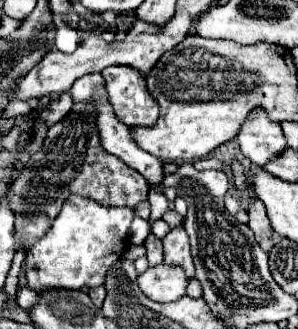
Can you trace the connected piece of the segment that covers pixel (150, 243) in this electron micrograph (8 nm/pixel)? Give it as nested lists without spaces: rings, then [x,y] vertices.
[[[149,234],[143,242],[145,250],[147,250],[147,258],[149,258],[149,266],[155,266],[163,260],[163,246],[161,246],[161,240],[155,236],[155,234]]]

